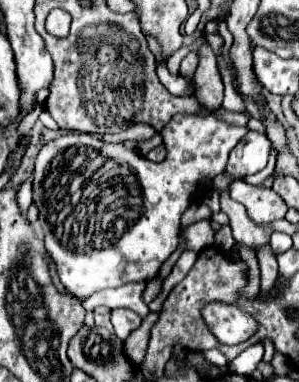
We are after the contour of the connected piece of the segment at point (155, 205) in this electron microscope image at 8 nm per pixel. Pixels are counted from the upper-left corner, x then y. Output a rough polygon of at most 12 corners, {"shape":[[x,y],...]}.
{"shape":[[165,126],[167,156],[69,132],[33,204],[77,298],[153,280],[247,126]]}

